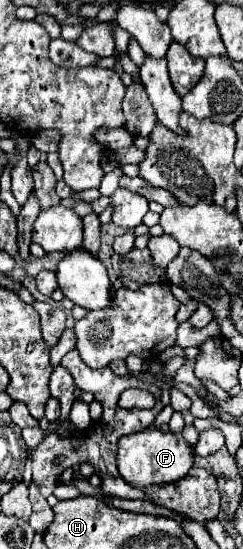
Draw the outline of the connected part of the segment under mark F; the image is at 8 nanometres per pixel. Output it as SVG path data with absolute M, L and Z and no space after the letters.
M146 428L142 432L122 436L118 442L118 472L134 488L172 484L172 480L180 480L182 476L186 476L192 464L194 464L192 450L180 434Z

